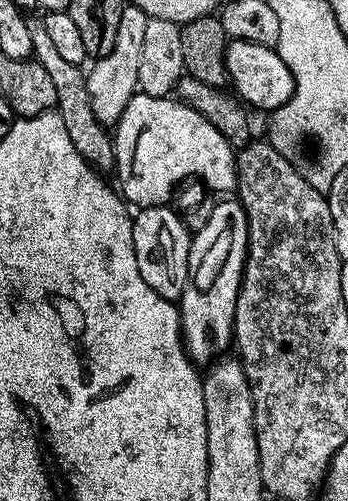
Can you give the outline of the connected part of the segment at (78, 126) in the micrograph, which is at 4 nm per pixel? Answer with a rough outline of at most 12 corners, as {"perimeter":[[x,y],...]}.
{"perimeter":[[39,16],[33,58],[56,88],[56,113],[76,152],[114,167],[113,138],[92,112],[85,70],[65,60]]}

